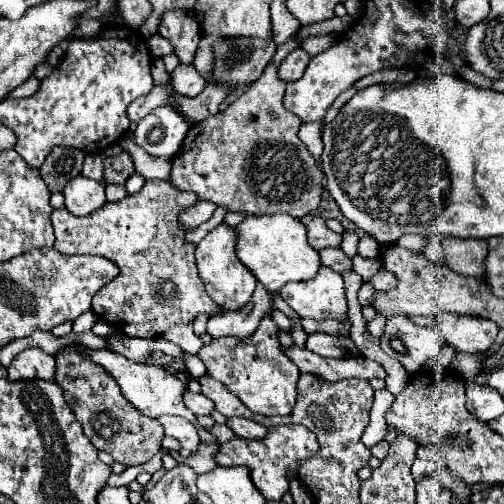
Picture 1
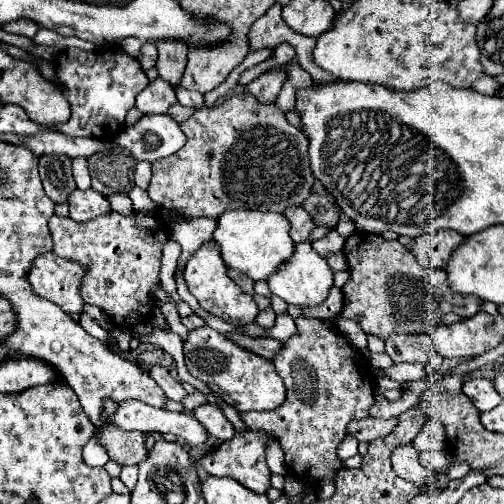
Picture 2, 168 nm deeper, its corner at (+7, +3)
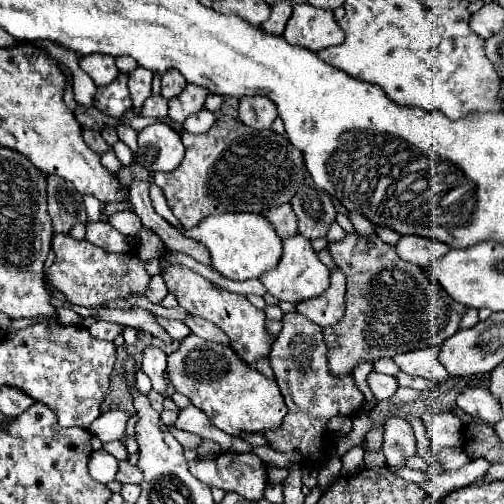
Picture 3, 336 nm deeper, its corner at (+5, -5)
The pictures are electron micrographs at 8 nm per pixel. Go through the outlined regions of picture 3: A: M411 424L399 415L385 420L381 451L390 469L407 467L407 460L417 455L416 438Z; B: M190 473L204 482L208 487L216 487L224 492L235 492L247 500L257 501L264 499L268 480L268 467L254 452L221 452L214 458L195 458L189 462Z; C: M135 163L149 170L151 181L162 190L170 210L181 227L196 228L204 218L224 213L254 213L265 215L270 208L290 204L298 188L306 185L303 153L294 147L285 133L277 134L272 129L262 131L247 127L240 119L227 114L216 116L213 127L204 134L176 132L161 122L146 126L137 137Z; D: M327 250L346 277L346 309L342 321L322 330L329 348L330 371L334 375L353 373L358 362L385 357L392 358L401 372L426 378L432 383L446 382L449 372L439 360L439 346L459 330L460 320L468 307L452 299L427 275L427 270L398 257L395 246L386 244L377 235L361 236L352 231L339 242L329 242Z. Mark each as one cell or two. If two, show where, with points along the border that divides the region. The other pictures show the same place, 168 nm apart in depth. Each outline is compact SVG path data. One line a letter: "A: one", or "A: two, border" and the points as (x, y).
A: one
B: one
C: two, border (181, 133), (180, 138), (184, 149), (181, 162), (169, 171), (154, 171), (152, 173)
D: two, border (438, 347), (427, 345), (398, 353), (392, 358)

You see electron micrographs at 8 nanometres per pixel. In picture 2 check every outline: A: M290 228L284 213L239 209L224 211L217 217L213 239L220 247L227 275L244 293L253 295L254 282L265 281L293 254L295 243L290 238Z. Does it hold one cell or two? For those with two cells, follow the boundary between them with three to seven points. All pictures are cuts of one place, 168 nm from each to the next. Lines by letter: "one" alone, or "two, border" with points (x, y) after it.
A: two, border (227, 268), (231, 267), (241, 271), (255, 280)

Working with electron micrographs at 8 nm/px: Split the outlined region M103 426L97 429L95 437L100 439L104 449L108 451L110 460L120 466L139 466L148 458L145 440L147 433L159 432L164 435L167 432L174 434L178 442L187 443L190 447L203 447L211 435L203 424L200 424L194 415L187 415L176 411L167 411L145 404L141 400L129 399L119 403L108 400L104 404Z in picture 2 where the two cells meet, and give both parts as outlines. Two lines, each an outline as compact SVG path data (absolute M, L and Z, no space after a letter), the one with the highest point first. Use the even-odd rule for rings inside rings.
M108 400L104 404L103 426L97 429L95 437L100 439L104 449L108 451L110 460L117 462L120 466L139 466L148 458L145 440L145 432L125 432L110 423L110 414L117 407L115 401Z
M136 399L124 400L117 403L116 409L110 414L110 423L113 424L113 427L118 427L121 431L125 432L159 432L162 435L169 432L176 436L178 442L182 444L187 443L190 447L203 447L211 437L210 433L204 428L204 425L194 418L194 415L191 416L176 411L168 412L163 408L152 407Z

